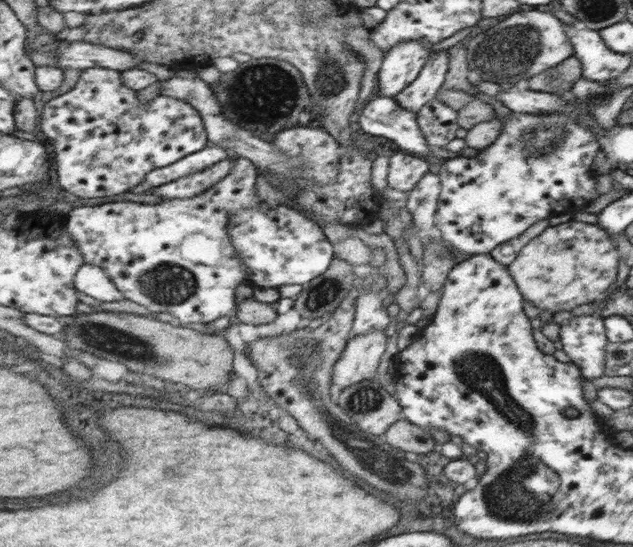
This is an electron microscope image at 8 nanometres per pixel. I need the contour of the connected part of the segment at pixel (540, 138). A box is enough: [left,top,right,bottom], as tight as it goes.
[433,112,598,254]

